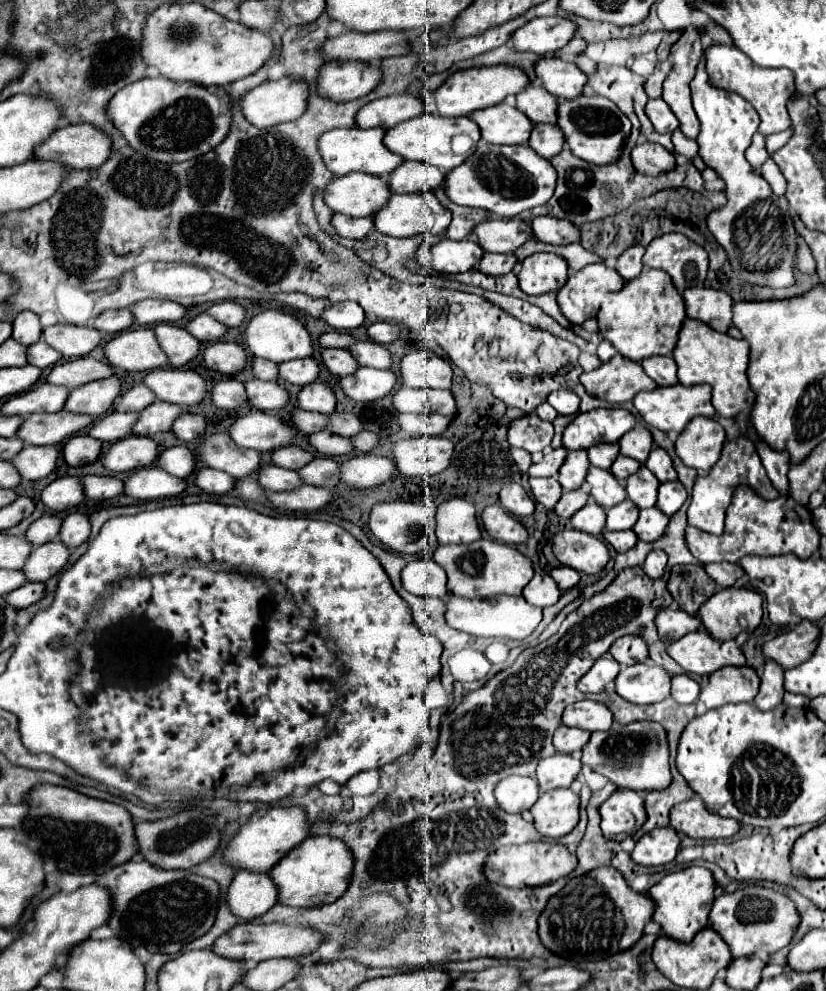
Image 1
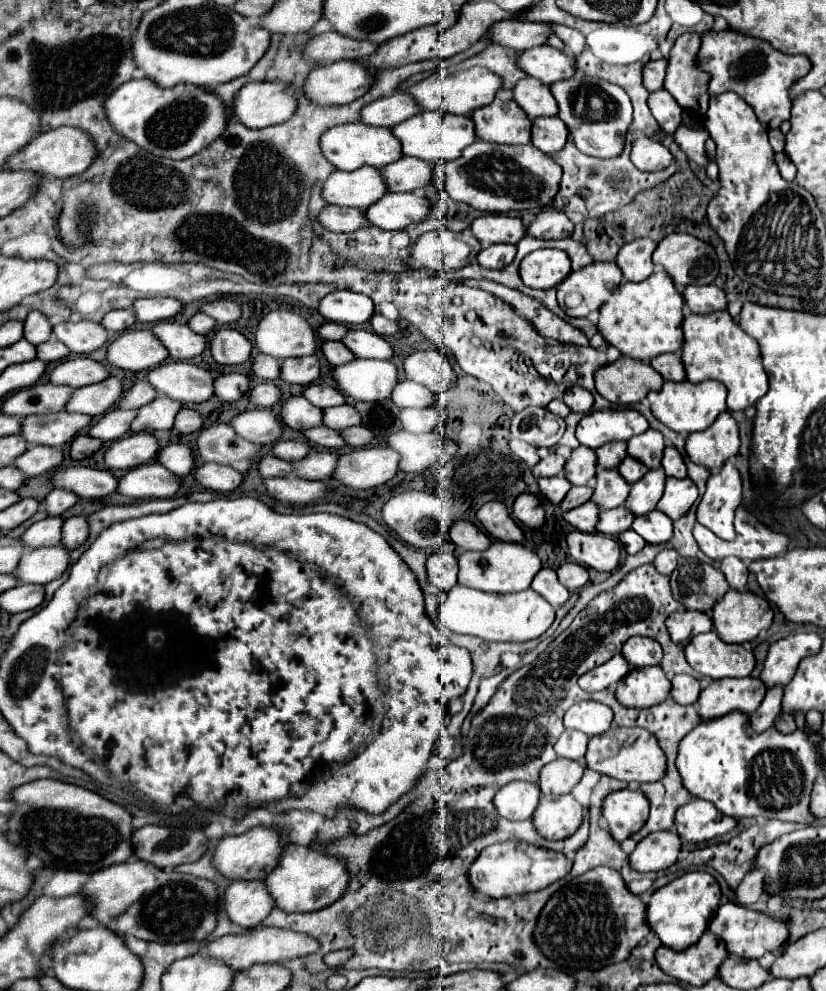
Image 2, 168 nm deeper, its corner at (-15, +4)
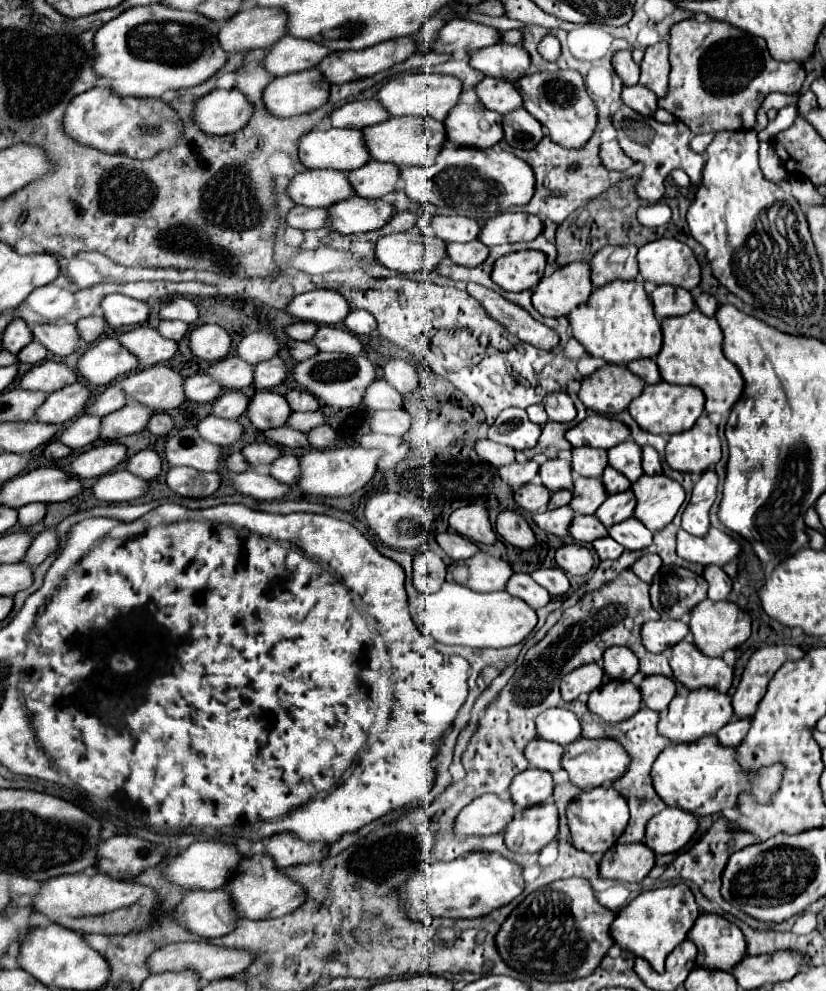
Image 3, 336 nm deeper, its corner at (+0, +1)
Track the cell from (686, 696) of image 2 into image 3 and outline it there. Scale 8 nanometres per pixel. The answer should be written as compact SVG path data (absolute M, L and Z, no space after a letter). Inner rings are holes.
M648 676L640 684L640 692L642 692L642 700L646 702L648 708L664 712L668 708L668 704L672 702L672 698L676 696L676 684L672 678Z

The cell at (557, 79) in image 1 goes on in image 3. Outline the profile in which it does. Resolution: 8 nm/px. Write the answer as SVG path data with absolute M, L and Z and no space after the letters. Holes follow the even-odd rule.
M506 42L494 44L488 48L480 48L470 54L470 66L484 72L486 76L504 78L504 80L520 80L530 70L530 54L524 46L510 46Z

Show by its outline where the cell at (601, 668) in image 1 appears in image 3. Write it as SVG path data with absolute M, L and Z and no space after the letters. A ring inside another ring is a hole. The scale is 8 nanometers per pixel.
M586 664L562 678L560 692L564 700L576 700L584 692L596 690L604 682L604 670L598 664Z

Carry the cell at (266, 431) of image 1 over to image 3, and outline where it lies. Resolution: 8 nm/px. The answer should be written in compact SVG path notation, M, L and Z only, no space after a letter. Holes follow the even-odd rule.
M206 416L198 424L198 432L204 440L218 446L232 446L244 436L244 426L240 420L220 420L218 416Z

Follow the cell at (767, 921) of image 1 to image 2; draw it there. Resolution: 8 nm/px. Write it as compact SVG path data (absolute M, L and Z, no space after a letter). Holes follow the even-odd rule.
M725 903L717 909L715 917L709 923L709 931L723 939L729 955L737 955L743 959L759 959L769 951L777 951L787 939L787 927L783 923L735 903Z

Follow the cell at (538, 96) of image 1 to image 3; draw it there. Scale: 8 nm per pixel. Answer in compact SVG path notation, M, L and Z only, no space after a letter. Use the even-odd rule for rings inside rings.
M486 76L476 86L476 94L486 108L500 114L508 114L516 108L522 108L520 92L516 92L516 86L508 80L492 80L492 76Z

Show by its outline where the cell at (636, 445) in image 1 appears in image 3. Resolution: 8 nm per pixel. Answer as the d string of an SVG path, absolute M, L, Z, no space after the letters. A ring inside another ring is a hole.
M626 440L608 450L608 464L622 472L630 482L636 482L644 474L640 464L640 452L642 448L634 440Z

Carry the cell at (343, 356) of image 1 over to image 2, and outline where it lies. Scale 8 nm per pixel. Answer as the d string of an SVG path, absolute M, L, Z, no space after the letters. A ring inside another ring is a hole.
M325 341L321 345L321 351L325 355L325 359L335 367L335 365L343 365L347 361L351 361L351 357L355 357L341 341Z

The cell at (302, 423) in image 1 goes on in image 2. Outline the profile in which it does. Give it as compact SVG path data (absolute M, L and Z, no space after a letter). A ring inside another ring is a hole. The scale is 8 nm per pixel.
M303 395L299 397L289 397L283 401L281 405L281 421L291 427L291 429L311 429L321 425L321 417L323 411L315 409L315 405L311 405Z

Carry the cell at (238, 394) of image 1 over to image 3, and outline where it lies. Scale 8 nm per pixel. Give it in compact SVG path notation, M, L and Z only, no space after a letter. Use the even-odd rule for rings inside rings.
M196 374L186 378L184 392L192 402L214 402L222 394L222 388L220 384L216 384L216 380L212 380L212 376Z

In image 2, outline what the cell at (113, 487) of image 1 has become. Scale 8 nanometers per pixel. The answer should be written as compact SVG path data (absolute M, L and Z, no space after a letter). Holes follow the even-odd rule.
M59 467L49 483L53 489L73 491L83 499L99 499L115 491L117 479L109 471L99 471L91 467Z

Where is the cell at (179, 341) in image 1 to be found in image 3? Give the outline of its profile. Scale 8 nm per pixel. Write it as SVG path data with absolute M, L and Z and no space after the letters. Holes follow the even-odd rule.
M140 326L130 332L124 332L118 336L118 340L140 360L142 368L166 362L178 350L176 342L160 336L156 328L148 328L148 326Z

